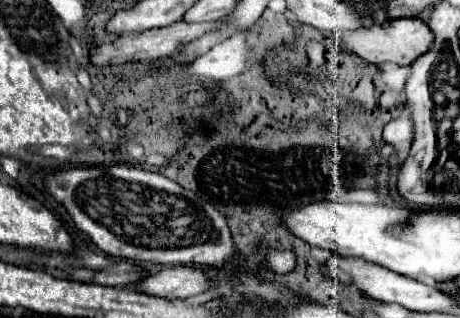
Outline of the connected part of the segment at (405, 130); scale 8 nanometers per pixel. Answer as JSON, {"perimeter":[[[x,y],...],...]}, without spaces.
{"perimeter":[[[406,114],[384,126],[384,140],[392,144],[398,152],[412,146],[412,118]]]}

